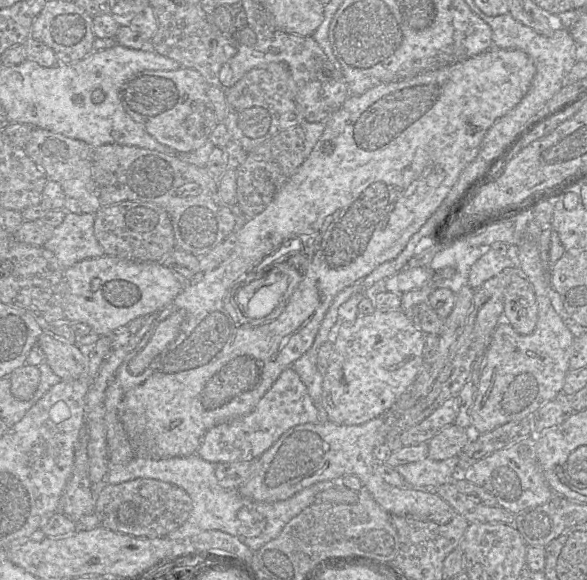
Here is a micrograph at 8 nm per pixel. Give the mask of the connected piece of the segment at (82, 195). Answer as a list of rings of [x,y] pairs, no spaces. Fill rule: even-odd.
[[[34,128],[31,138],[24,148],[27,155],[45,172],[49,180],[61,185],[65,194],[63,209],[67,213],[75,214],[95,214],[101,208],[92,176],[94,149],[81,140],[42,128]]]

